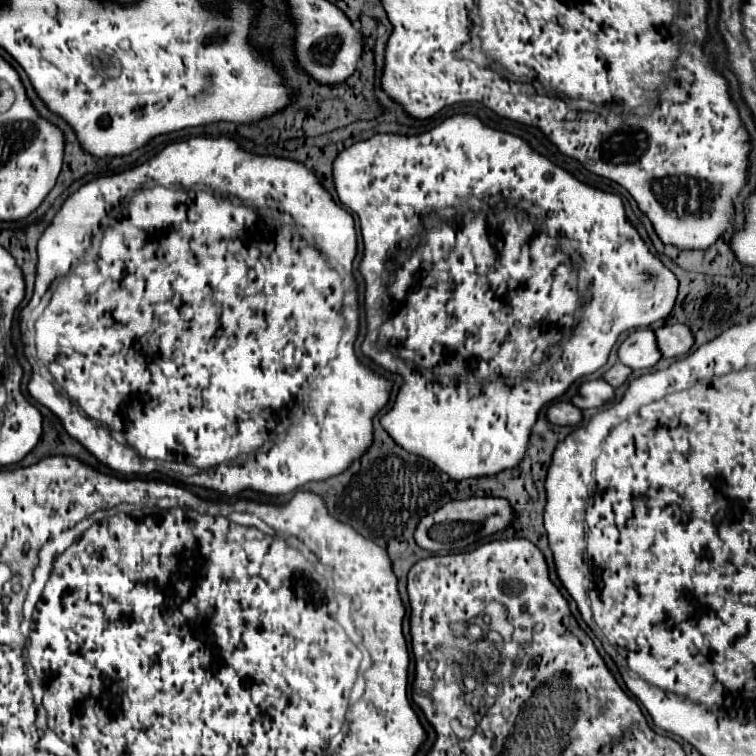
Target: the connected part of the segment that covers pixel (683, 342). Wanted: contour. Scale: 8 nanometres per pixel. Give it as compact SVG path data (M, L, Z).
M664 325L656 329L654 335L662 357L686 355L694 343L694 337L686 325Z

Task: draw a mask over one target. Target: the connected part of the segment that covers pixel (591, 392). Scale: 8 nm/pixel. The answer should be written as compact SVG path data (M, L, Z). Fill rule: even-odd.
M594 379L594 381L584 381L578 387L578 393L570 401L580 409L592 409L592 407L602 407L612 399L614 399L614 387L610 387L602 379Z

